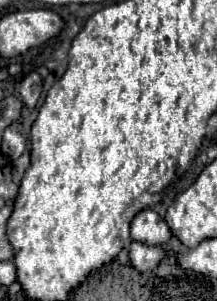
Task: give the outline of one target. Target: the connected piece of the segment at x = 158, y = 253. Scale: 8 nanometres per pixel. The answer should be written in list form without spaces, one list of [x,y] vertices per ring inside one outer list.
[[[130,242],[126,250],[128,250],[128,258],[130,258],[132,266],[138,272],[152,270],[166,254],[164,248],[160,248],[160,246],[146,246],[142,242]]]

